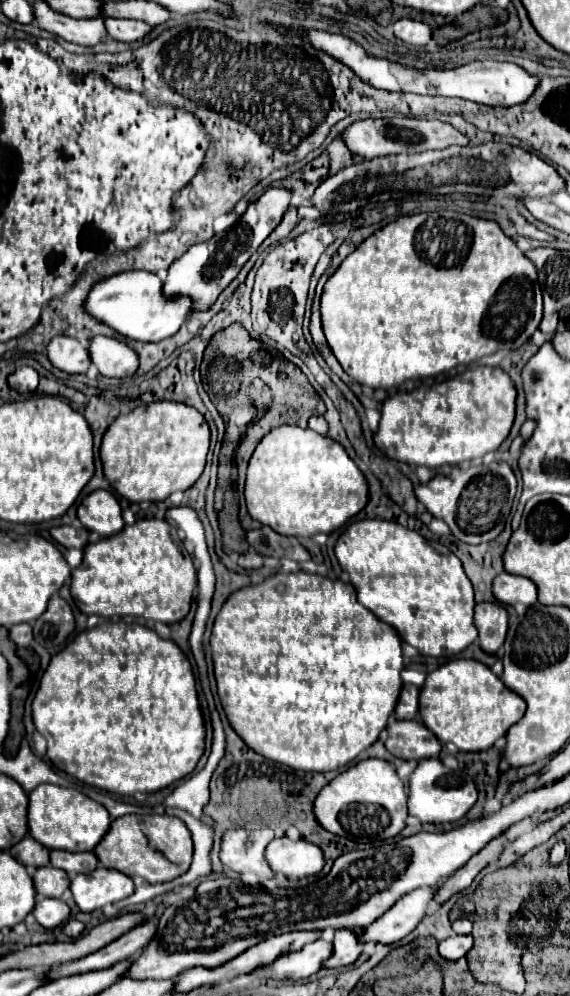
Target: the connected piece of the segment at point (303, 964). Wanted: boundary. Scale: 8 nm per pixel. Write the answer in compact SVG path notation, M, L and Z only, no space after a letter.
M318 938L316 942L304 946L304 950L298 950L296 954L280 956L276 962L270 964L270 968L274 970L274 978L300 980L316 974L330 956L332 956L332 942Z

